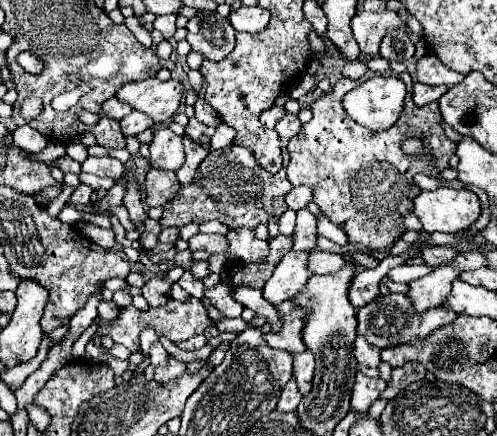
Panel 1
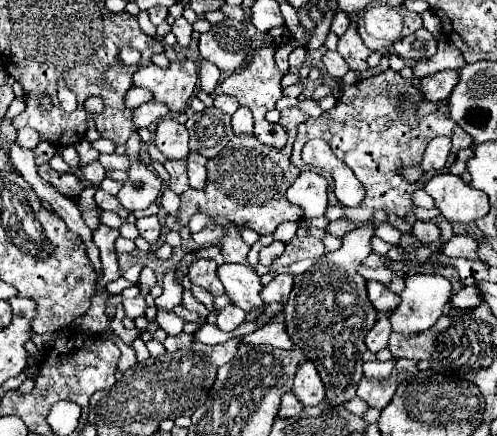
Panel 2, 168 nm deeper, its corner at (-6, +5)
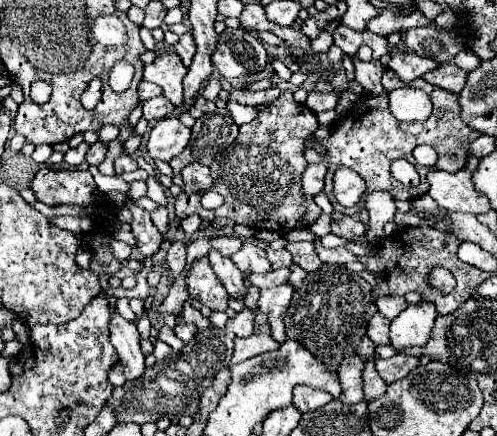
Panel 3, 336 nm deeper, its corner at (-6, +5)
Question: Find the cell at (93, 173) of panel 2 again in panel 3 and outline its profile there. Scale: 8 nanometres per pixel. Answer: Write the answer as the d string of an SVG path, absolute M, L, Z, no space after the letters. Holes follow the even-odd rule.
M96 142L96 144L92 144L90 150L88 150L88 154L86 154L86 164L98 166L98 164L104 160L106 152L108 152L108 144L104 144L104 142Z

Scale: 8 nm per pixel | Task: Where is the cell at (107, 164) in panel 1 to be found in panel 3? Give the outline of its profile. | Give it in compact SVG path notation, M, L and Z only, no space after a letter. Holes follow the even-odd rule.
M118 156L116 160L114 160L114 172L120 176L120 174L124 174L124 172L134 172L138 168L138 162L134 160L134 158L130 158L130 156Z

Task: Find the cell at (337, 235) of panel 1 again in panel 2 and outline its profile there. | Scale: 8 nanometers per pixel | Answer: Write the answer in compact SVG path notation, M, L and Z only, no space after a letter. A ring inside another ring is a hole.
M374 224L360 226L342 238L342 248L326 252L320 264L294 278L294 288L288 298L286 328L296 346L316 362L316 370L326 386L324 402L328 406L342 406L356 396L358 382L362 380L362 354L366 352L364 338L374 326L378 312L366 298L366 280L358 274L358 266L372 252L370 238Z

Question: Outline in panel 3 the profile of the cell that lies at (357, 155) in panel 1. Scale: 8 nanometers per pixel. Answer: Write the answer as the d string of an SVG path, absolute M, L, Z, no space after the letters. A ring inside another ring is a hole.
M386 70L382 74L382 84L386 88L386 94L382 96L362 96L350 110L346 110L338 122L332 126L332 134L326 138L326 140L316 140L312 138L308 144L312 146L314 142L320 142L326 152L320 154L312 148L306 148L306 160L308 162L326 162L332 170L326 174L326 186L324 186L324 192L328 194L330 202L334 206L336 212L340 212L344 216L354 216L358 214L358 210L361 209L361 201L365 201L366 196L374 190L386 190L390 194L394 194L396 200L414 200L422 194L428 192L428 182L426 182L426 174L430 170L446 170L446 172L458 172L466 166L466 160L468 160L468 150L470 150L470 144L472 140L476 140L478 136L478 130L470 130L470 126L466 126L460 118L460 104L458 104L458 94L454 92L448 92L448 90L442 90L438 86L432 86L428 84L426 80L418 78L414 80L410 86L414 88L424 88L424 92L430 96L432 104L434 104L434 110L432 114L428 116L428 120L424 122L410 122L410 124L404 124L404 122L398 122L390 108L388 108L388 92L394 90L394 88L400 88L400 86L406 86L398 74L394 70ZM418 144L430 144L436 148L438 152L438 162L434 166L418 166L414 156L412 156L412 150L418 146ZM396 158L406 158L408 162L412 162L420 174L420 186L418 188L408 188L400 182L396 182L390 174L390 164L396 160ZM338 166L346 166L350 170L356 170L362 180L366 182L366 192L363 195L361 201L354 206L354 208L345 208L340 206L336 202L333 192L333 178L334 170Z

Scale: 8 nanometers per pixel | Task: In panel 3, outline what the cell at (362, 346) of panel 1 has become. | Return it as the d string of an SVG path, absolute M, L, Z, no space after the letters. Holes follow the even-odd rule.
M376 312L370 322L368 322L368 336L372 338L374 344L388 344L390 338L388 338L388 328L390 328L390 320L386 316L382 316L380 312Z

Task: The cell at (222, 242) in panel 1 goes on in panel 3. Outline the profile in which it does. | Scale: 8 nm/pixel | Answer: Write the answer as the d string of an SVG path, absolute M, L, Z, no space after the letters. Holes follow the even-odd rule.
M244 242L244 246L232 256L232 260L236 262L236 266L244 272L272 272L272 266L266 258L266 252L252 242Z

